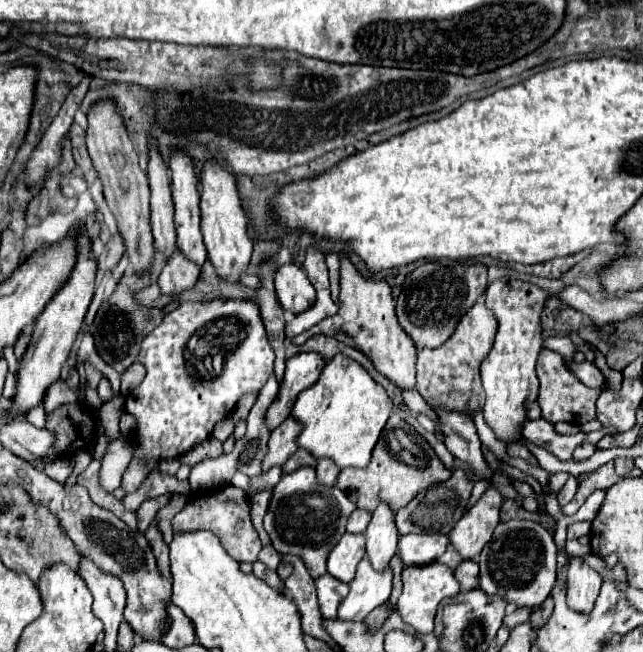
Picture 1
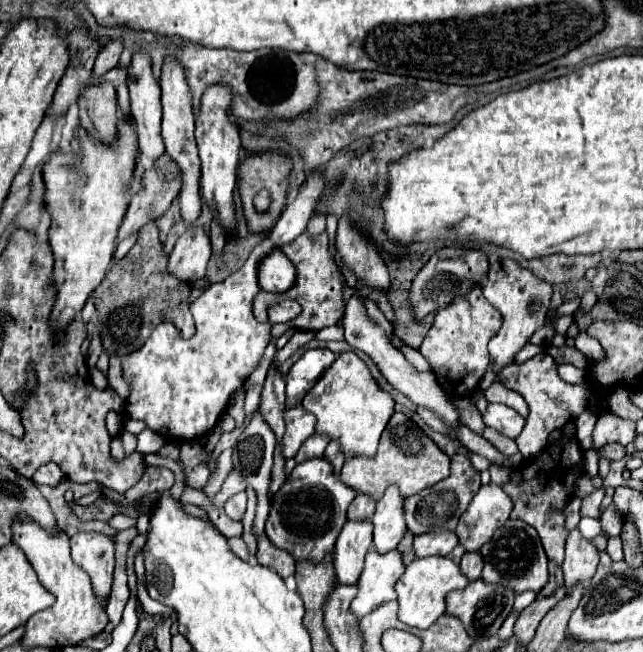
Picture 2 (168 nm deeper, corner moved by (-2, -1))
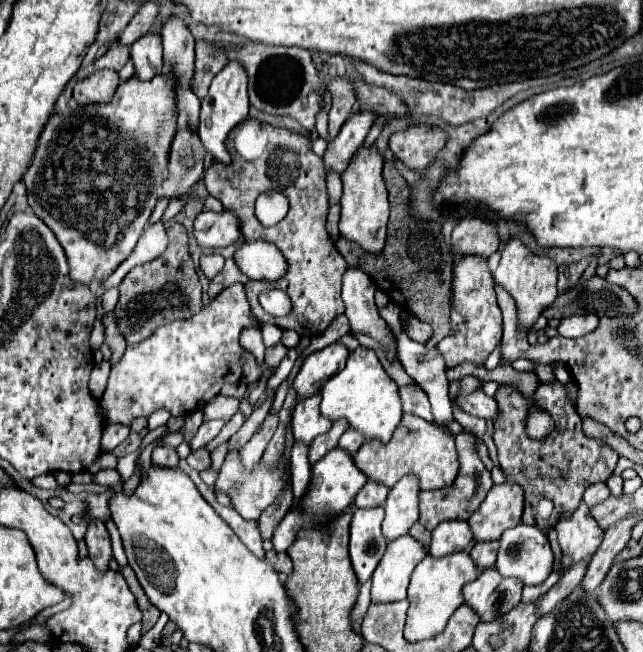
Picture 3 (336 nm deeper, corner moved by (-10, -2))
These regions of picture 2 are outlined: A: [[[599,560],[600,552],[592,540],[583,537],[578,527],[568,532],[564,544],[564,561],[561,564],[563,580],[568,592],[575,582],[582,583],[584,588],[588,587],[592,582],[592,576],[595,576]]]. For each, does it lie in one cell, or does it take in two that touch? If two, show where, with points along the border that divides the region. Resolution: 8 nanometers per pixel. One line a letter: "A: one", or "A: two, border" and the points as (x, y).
A: one

